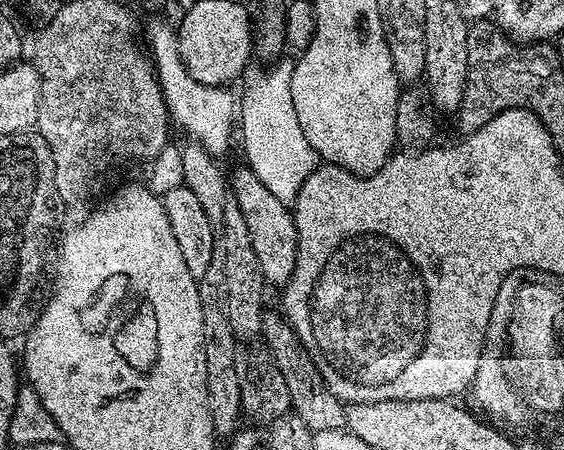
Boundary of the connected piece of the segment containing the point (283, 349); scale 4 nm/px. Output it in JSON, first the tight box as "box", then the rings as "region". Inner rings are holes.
{"box":[263,319,346,433],"region":[[[280,319],[264,321],[263,336],[269,339],[267,345],[271,353],[271,359],[277,365],[277,369],[283,374],[283,382],[287,384],[289,391],[289,403],[292,411],[297,411],[296,419],[304,424],[310,433],[319,430],[335,430],[345,428],[346,405],[337,399],[337,395],[329,389],[329,385],[321,377],[318,365],[309,361],[310,353],[306,351],[296,333],[288,323]],[[278,320],[278,321],[277,321]],[[281,323],[281,324],[280,324]]]}

